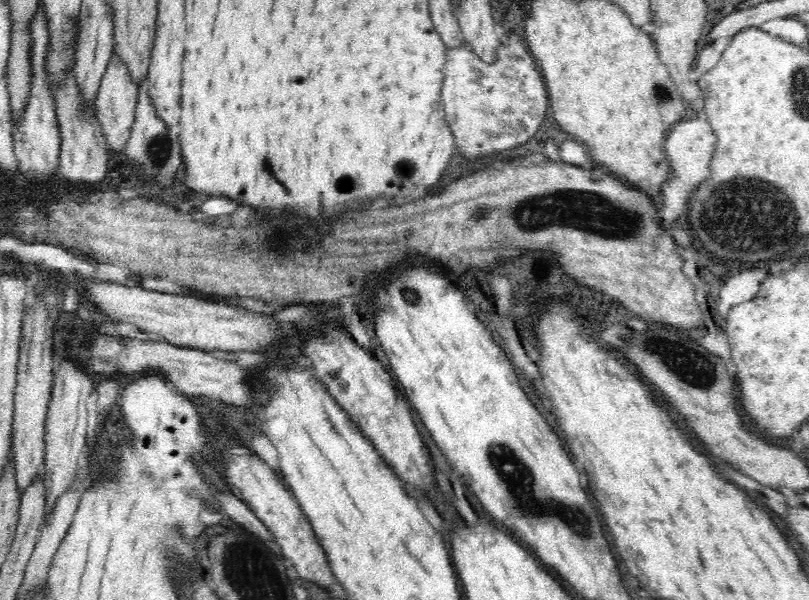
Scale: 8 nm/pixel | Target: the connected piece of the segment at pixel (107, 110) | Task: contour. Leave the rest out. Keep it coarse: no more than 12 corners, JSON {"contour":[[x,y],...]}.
{"contour":[[114,52],[95,112],[110,154],[125,150],[138,85]]}

